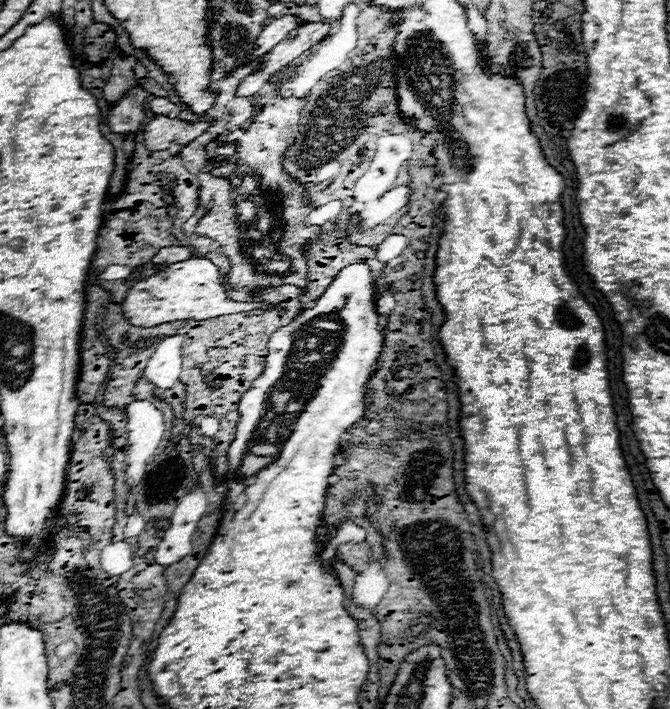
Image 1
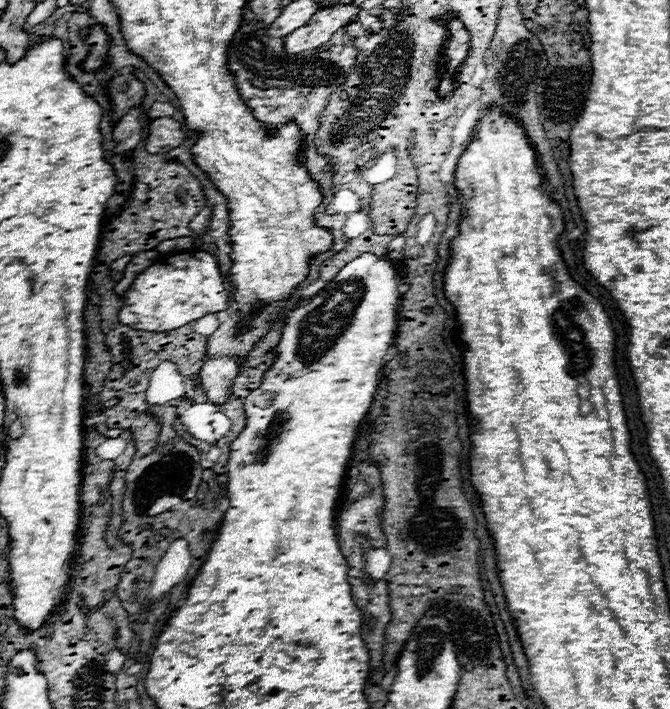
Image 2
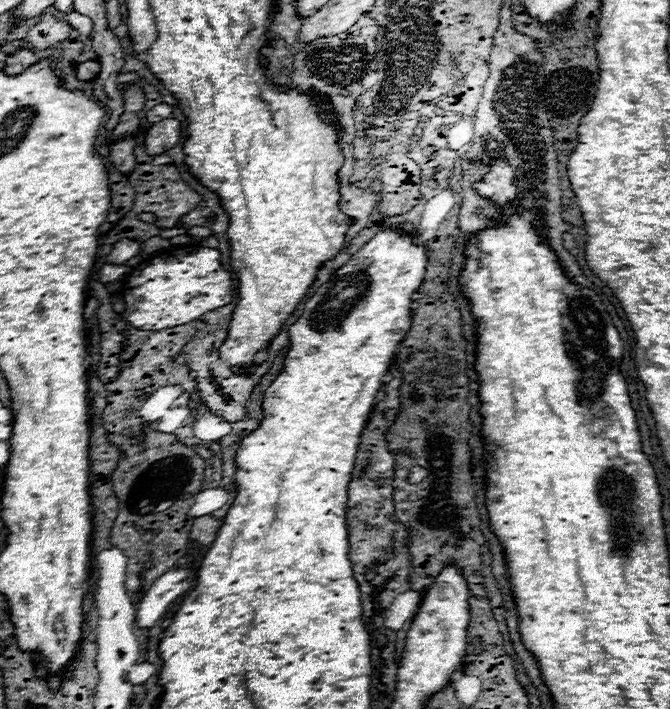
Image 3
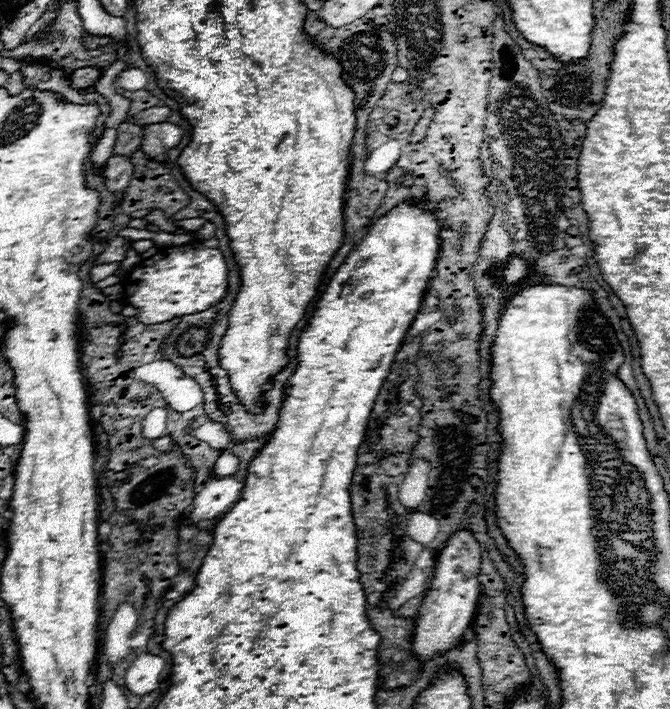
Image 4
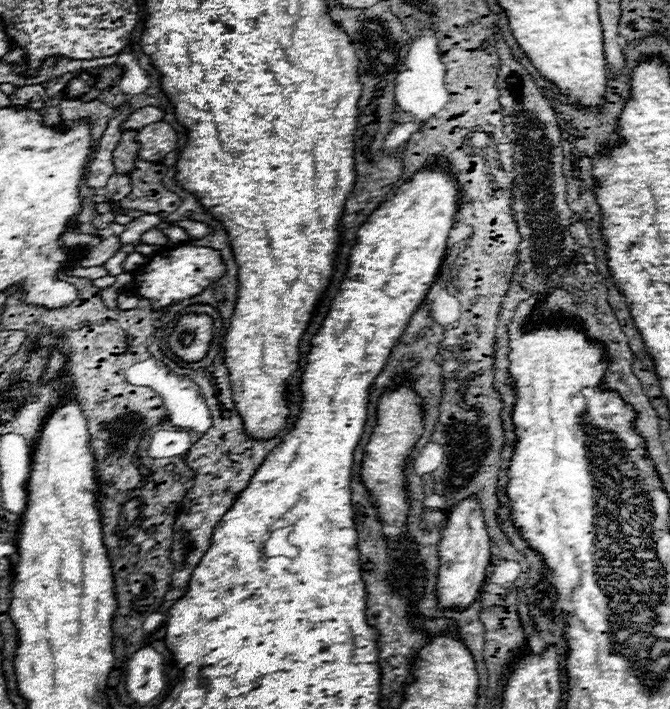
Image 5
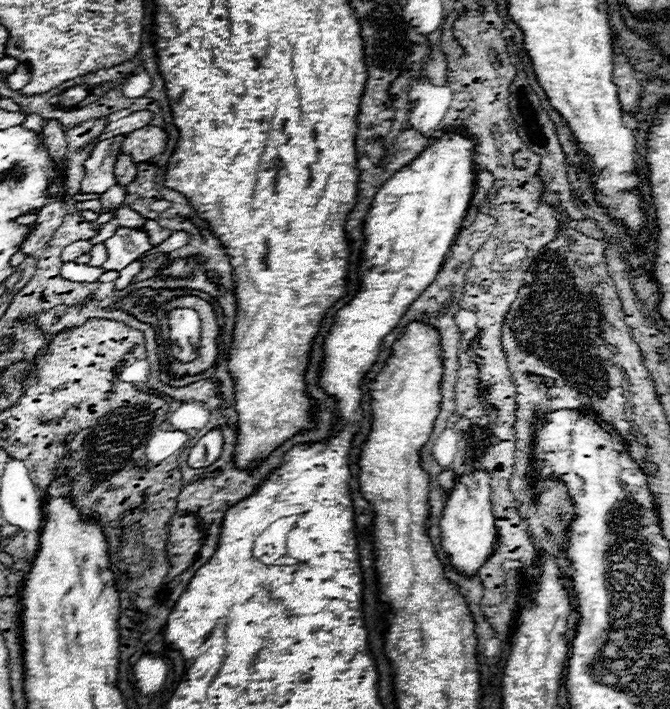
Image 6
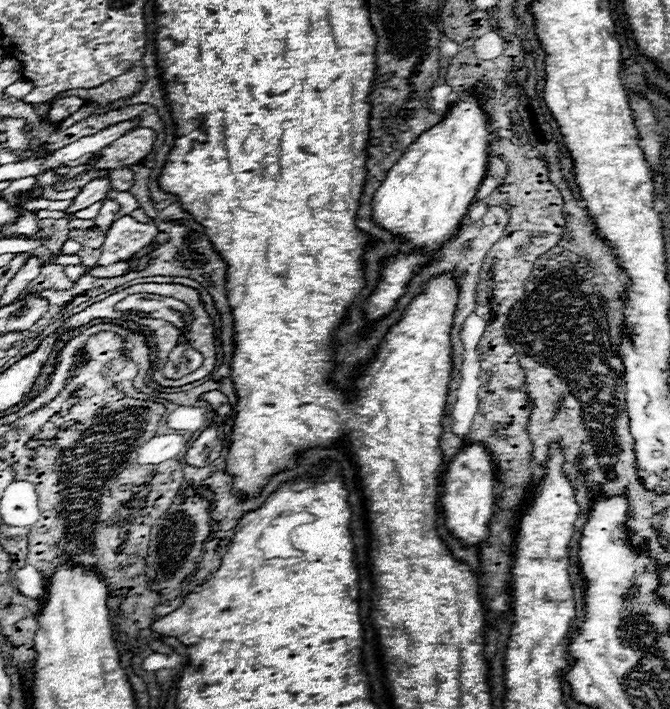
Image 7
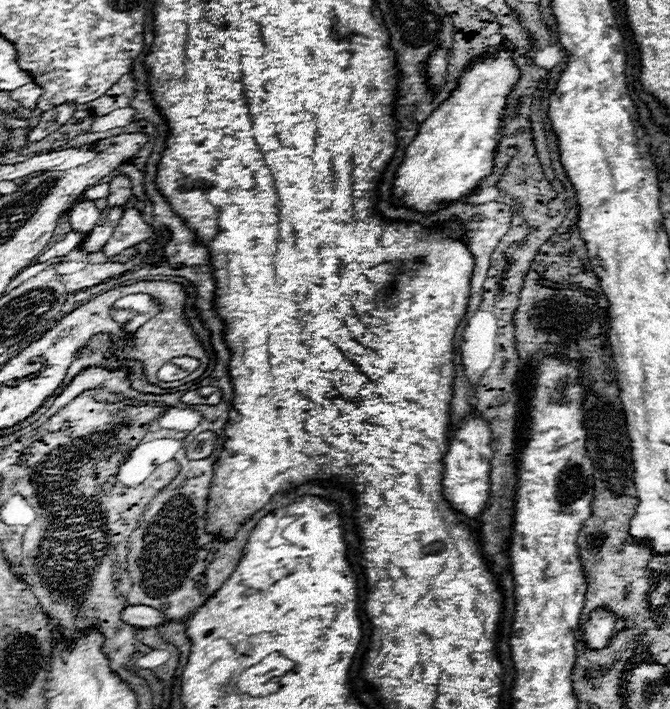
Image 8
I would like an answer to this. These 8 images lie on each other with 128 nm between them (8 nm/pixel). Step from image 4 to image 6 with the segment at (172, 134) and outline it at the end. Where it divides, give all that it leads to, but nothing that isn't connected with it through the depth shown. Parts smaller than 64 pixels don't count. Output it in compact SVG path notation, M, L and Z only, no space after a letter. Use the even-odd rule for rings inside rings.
M148 124L140 130L126 134L120 152L132 154L134 162L148 162L150 158L166 150L166 142L168 142L168 134L162 128Z

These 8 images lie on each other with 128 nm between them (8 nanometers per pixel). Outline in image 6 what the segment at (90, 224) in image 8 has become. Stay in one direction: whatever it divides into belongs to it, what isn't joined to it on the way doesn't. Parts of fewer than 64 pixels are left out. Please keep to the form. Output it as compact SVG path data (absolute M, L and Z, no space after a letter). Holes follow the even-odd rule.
M116 136L116 138L108 138L108 140L102 140L96 144L96 148L92 150L90 158L84 164L86 176L82 180L80 192L102 194L110 186L114 186L114 182L116 182L114 162L116 162L116 156L120 152L122 140L124 140L124 136Z

